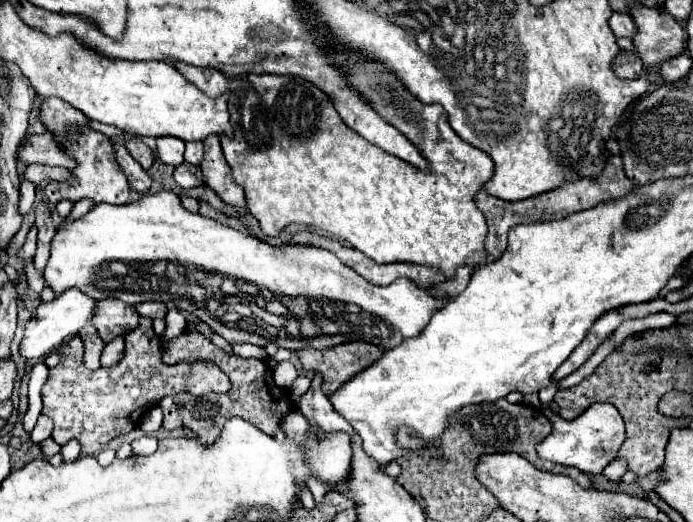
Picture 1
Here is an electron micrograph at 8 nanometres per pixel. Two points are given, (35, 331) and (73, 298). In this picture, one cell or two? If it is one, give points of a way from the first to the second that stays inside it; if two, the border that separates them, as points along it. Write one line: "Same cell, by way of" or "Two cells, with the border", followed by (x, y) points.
Same cell, by way of (57, 318)

